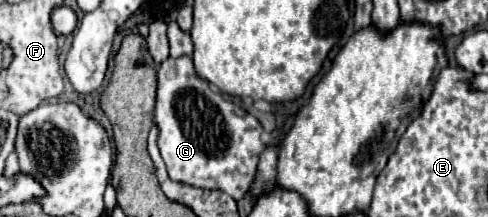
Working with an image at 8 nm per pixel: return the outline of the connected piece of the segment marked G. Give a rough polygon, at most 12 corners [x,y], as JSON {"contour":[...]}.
{"contour":[[158,66],[168,176],[240,200],[262,124],[194,72]]}

